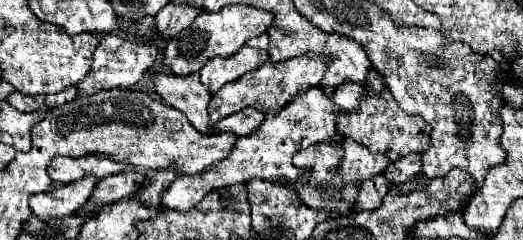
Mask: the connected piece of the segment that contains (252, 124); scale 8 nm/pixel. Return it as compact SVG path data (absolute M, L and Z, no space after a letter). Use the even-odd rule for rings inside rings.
M241 109L231 117L223 117L223 121L215 123L215 131L231 131L235 135L247 135L259 129L259 111L257 109Z

